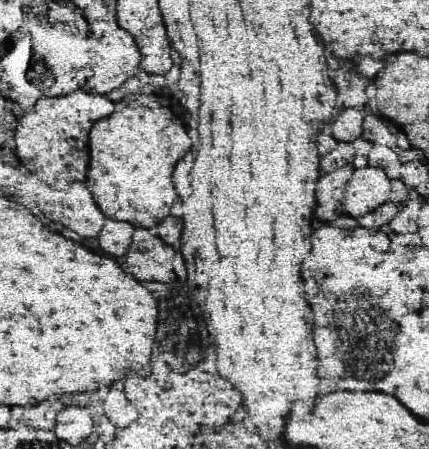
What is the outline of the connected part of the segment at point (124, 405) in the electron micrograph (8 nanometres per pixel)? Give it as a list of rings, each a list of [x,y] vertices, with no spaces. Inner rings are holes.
[[[110,388],[102,402],[104,402],[104,412],[106,412],[108,420],[116,428],[124,428],[124,426],[132,424],[138,418],[136,408],[132,406],[132,402],[126,398],[126,394],[122,390]]]

